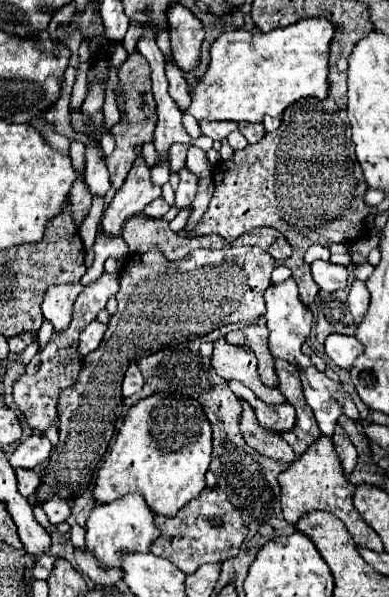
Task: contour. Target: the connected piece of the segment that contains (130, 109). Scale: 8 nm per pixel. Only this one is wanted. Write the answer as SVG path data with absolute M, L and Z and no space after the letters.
M129 55L127 61L117 69L117 75L119 75L119 85L115 89L115 97L123 99L125 111L121 113L119 123L109 127L109 133L115 137L117 149L105 159L107 169L111 173L111 183L115 185L115 189L119 189L121 183L125 181L125 173L129 173L129 169L137 157L137 147L145 145L147 141L153 141L153 129L155 129L155 121L158 121L158 117L155 115L155 99L151 93L149 61L143 55Z

